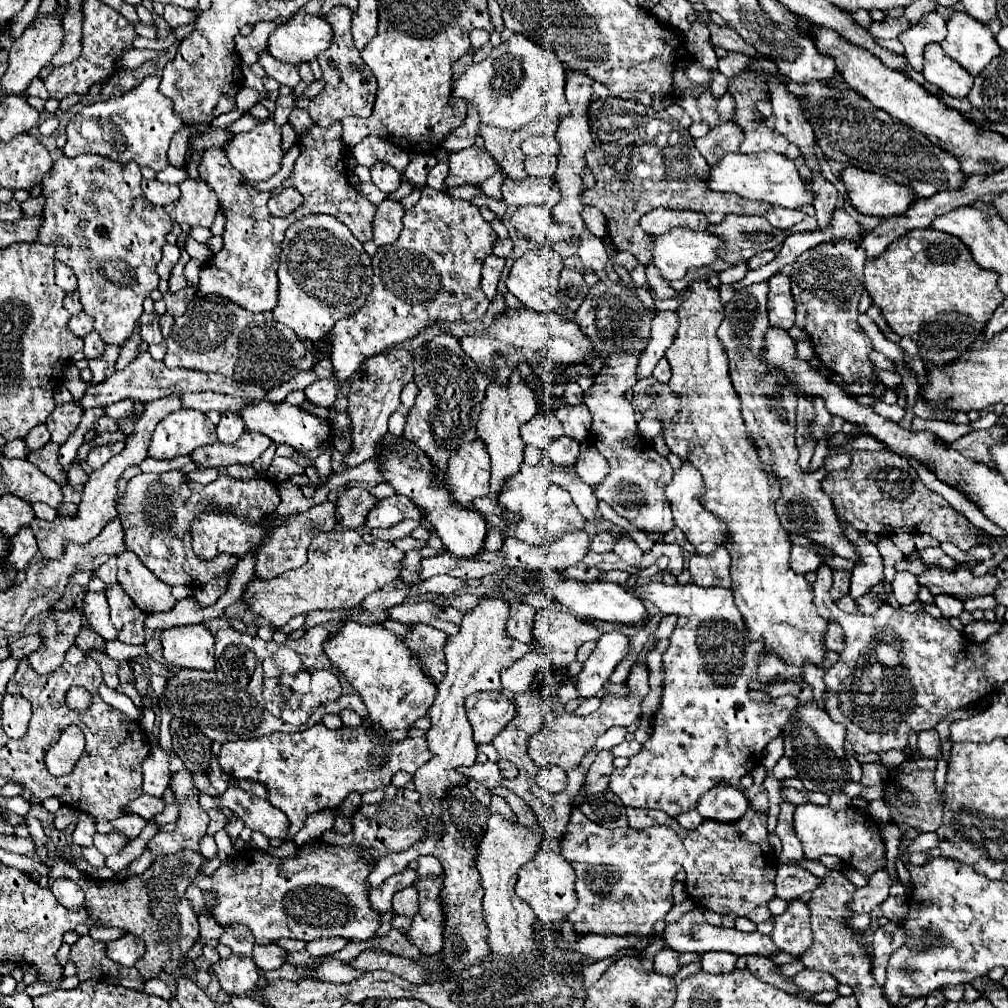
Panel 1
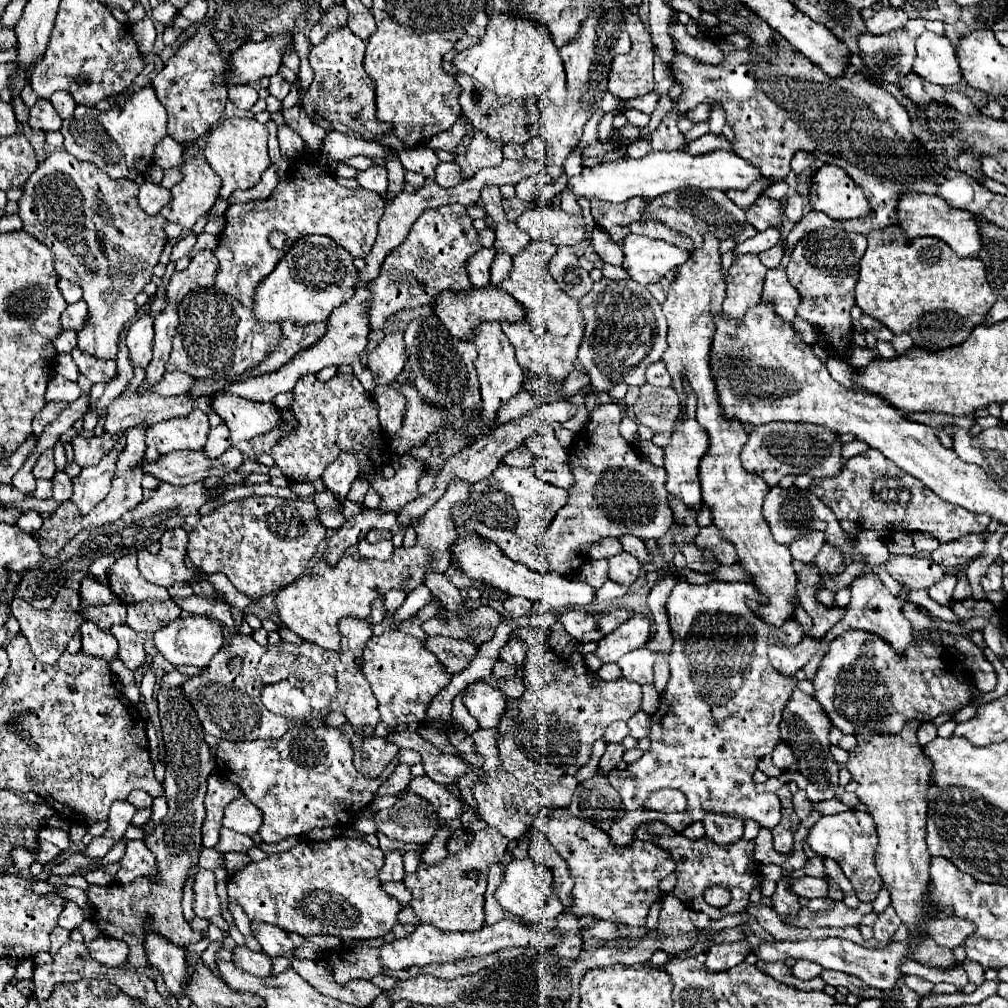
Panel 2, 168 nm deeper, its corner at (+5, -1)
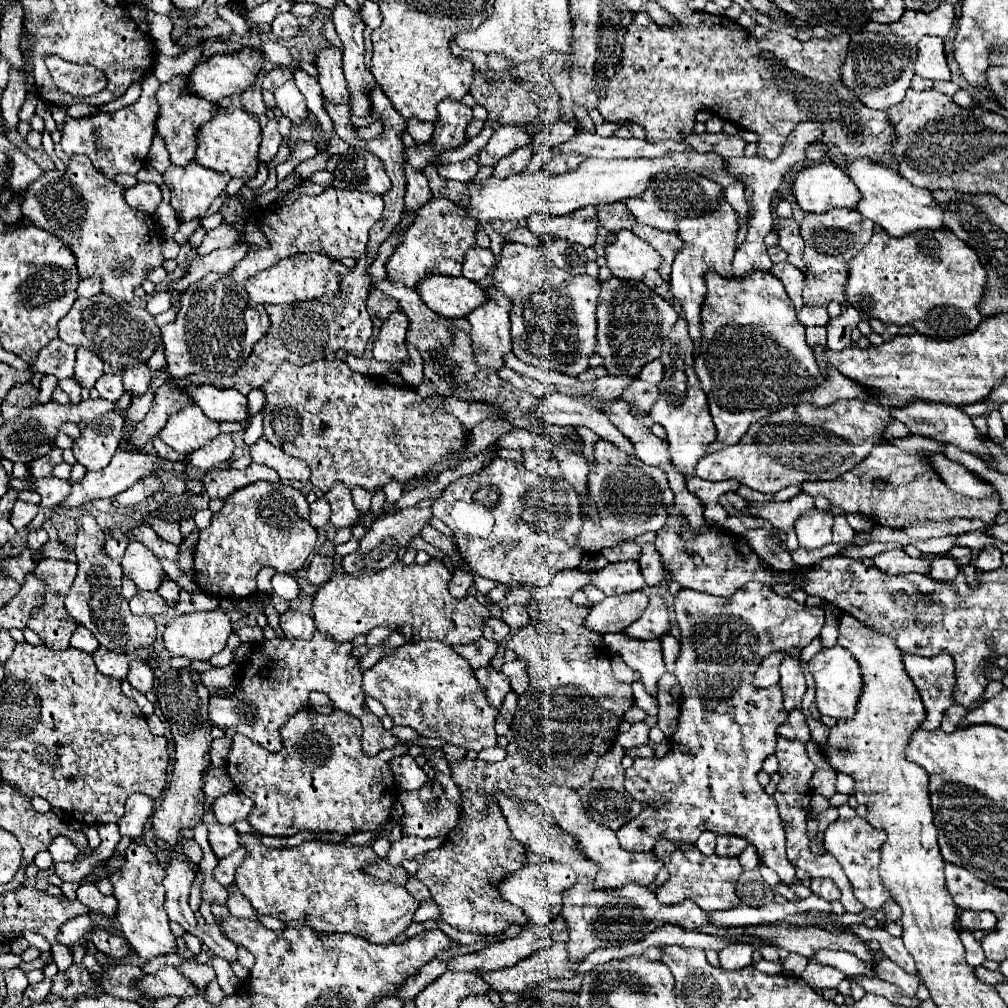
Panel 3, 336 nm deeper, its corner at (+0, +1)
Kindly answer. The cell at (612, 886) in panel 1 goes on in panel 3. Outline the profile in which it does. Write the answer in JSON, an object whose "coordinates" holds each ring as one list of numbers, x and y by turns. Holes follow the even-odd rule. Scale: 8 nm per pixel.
{"coordinates":[[547,784,545,788,539,790,537,794,537,802,547,808,547,812,555,818,555,822,565,830,569,832,571,836,575,836,579,840,579,848,581,852,593,860,597,866,599,866,599,876,595,880,595,886,599,888,619,888,627,882,637,882,637,884,643,884,643,886,649,886,657,872,663,868,663,862,655,856,655,854,645,854,645,852,627,852,619,846,619,840,615,836,613,830,609,830,607,826,603,824,597,824,593,822,587,814,585,814,585,808,583,808,583,802,581,802,581,796,577,794,575,788,569,788,569,786,559,786,559,784]]}

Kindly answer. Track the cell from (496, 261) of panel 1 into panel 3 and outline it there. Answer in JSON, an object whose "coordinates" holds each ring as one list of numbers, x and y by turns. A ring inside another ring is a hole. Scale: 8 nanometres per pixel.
{"coordinates":[[473,246,473,248,469,248,469,252,465,252,461,274,467,280,479,282,479,280,483,280,489,274,493,264,495,264,495,258,493,258,493,252,489,248]]}

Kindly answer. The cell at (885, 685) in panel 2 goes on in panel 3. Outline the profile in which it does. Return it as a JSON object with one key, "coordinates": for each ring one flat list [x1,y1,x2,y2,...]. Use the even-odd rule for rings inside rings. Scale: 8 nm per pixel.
{"coordinates":[[839,646,821,650,819,654,813,656,811,662,805,664,805,670,815,680,815,704,819,708,821,716,847,718,847,716,855,714,855,704,859,702,861,678,859,678,859,664,855,664,851,652,847,652,845,648,839,648]]}

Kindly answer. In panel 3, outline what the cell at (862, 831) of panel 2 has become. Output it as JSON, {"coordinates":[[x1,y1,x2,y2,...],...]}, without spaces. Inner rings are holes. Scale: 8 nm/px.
{"coordinates":[[859,816,849,818,849,820,837,818,825,830,823,848,831,856,835,856,837,862,841,864,841,868,845,870,845,874,847,874,851,886,853,886,855,898,865,908,871,908,871,910,879,910,891,898,891,894,887,892,887,888,881,882,881,876,879,876,879,860,881,860,879,848,885,844,885,840,887,840,887,834,883,830,873,828,865,818,859,818]]}

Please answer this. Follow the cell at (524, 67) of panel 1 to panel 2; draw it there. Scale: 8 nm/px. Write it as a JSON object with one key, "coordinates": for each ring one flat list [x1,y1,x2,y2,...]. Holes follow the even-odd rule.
{"coordinates":[[494,14,480,42,462,50,454,58,454,66,458,72,482,82,490,92,498,96,504,106,532,96,548,96,548,100,556,106,564,106,566,102,564,66,550,38,550,30,542,30,542,26,534,26,526,20]]}

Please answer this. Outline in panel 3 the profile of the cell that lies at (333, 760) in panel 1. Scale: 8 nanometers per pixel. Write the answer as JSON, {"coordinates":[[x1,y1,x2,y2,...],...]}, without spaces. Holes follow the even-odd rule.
{"coordinates":[[303,708,291,716,279,732,283,738,283,750,275,754,259,748,255,742,247,740,247,736,233,736,227,756,227,772,235,788,255,802,247,822,265,836,293,836,297,832,337,832,341,836,351,836,355,832,371,832,379,838,379,826,391,820,391,810,397,798,389,760,408,754,409,746,399,744,377,756,365,756,361,748,361,722,341,710,333,710,325,716,317,714,313,708]]}

